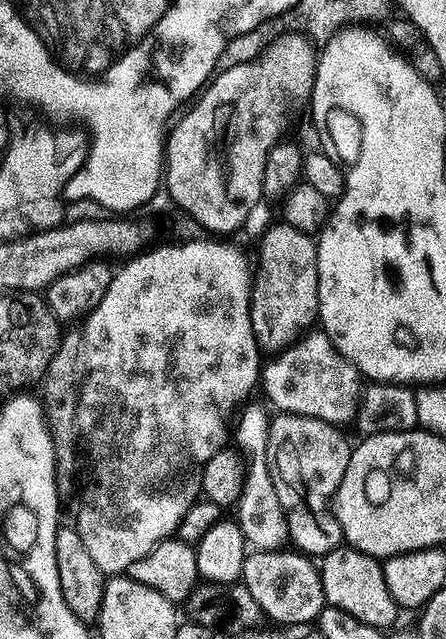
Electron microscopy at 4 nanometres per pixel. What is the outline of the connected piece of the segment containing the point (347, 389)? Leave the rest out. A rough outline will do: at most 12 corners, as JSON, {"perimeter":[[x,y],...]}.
{"perimeter":[[323,332],[262,365],[282,413],[344,427],[362,374]]}

